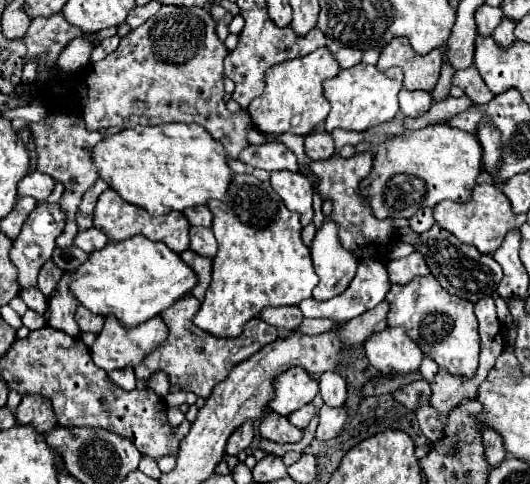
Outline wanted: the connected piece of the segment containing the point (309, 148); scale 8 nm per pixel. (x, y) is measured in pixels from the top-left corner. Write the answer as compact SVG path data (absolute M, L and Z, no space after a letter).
M311 132L305 136L305 154L311 160L327 160L335 154L335 144L327 132Z

